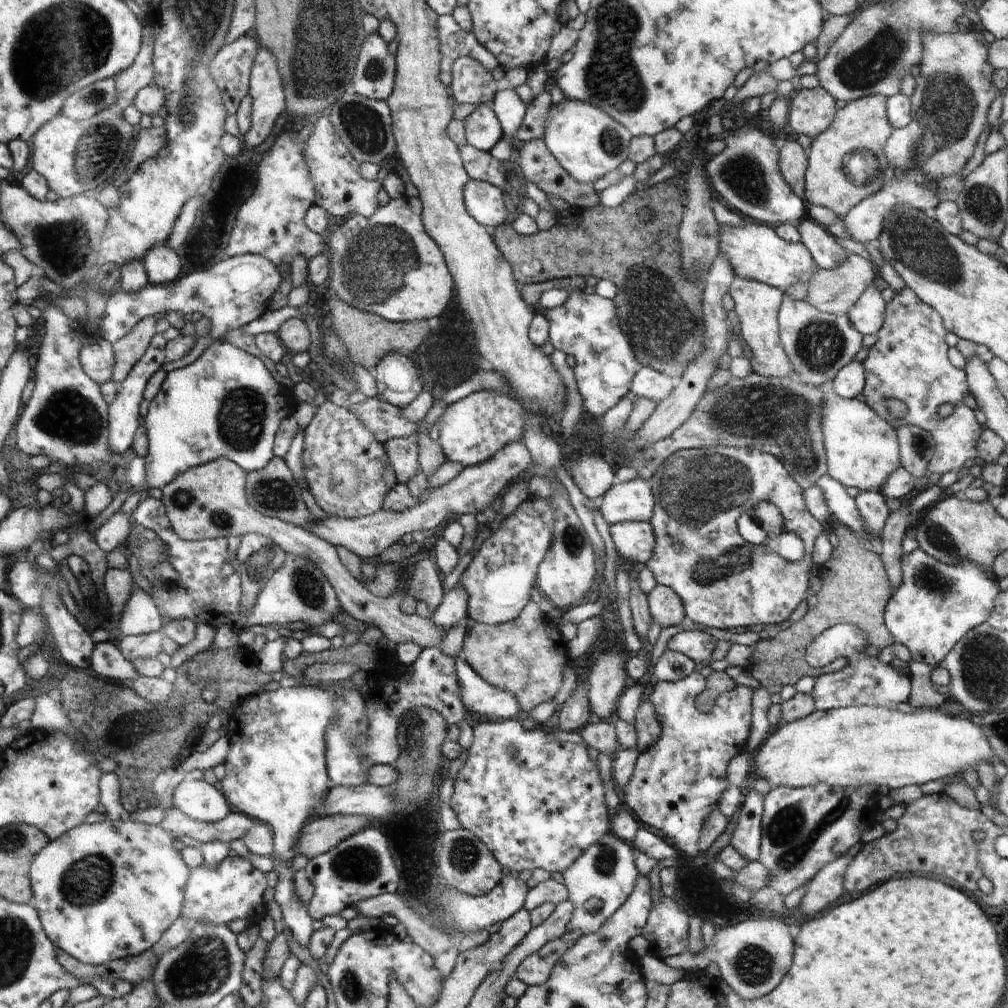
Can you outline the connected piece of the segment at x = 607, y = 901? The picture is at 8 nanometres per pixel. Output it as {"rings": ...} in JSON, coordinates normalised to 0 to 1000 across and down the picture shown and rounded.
{"rings":[[[603,827],[595,835],[585,839],[578,850],[559,868],[559,877],[564,888],[563,894],[568,898],[568,903],[558,931],[565,939],[576,930],[597,925],[606,910],[623,895],[634,871],[625,839],[613,833],[609,827]]]}

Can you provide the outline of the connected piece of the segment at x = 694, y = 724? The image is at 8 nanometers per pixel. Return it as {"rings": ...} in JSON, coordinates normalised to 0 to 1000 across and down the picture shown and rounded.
{"rings":[[[692,666],[672,677],[653,676],[645,688],[644,696],[649,700],[657,727],[653,736],[632,751],[627,773],[615,787],[618,800],[633,815],[655,823],[661,833],[674,845],[678,854],[693,848],[693,836],[697,814],[712,801],[712,794],[722,782],[722,756],[735,748],[734,742],[740,741],[744,730],[744,706],[748,687],[740,681],[731,680],[727,685],[714,688],[701,708],[695,708],[689,700],[689,692],[701,683],[701,675]]]}

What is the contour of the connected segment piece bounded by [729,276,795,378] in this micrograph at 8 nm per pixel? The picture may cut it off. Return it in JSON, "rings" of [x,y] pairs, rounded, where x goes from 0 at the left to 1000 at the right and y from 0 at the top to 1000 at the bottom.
{"rings":[[[730,274],[724,282],[723,292],[728,297],[728,309],[734,319],[734,327],[738,337],[744,343],[748,354],[745,356],[748,370],[758,374],[784,374],[789,375],[786,368],[784,355],[774,339],[773,332],[773,308],[776,306],[777,297],[780,295],[778,288],[766,285],[750,278],[736,277]]]}

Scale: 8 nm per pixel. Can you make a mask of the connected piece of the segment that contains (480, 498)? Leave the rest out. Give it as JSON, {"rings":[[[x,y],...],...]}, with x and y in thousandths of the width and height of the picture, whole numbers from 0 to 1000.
{"rings":[[[508,438],[507,441],[492,450],[487,457],[479,461],[460,463],[452,474],[438,483],[432,484],[426,488],[426,492],[418,500],[409,502],[401,508],[387,508],[382,505],[371,511],[350,513],[349,515],[344,513],[324,514],[318,511],[317,516],[313,516],[313,520],[304,525],[331,543],[341,542],[353,549],[357,555],[366,556],[377,551],[402,530],[435,524],[439,517],[443,516],[445,510],[451,510],[453,514],[459,510],[472,510],[473,507],[486,510],[485,502],[498,490],[498,486],[502,484],[504,478],[510,472],[516,472],[527,458],[527,451],[519,438]]]}

